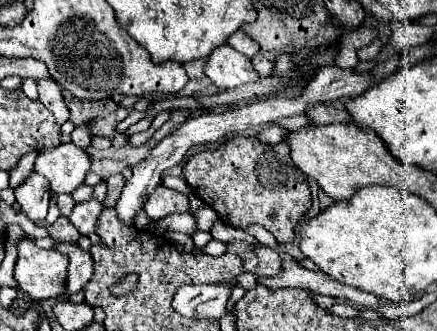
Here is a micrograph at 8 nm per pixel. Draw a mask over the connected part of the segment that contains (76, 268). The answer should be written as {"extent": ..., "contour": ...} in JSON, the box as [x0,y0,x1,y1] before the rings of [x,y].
{"extent":[37,236,93,296],"contour":[[[51,236],[39,238],[37,244],[40,248],[59,250],[59,252],[69,256],[69,276],[67,276],[64,295],[69,296],[79,292],[89,282],[89,278],[93,276],[93,256],[91,256],[91,252],[87,252],[87,250],[83,250],[77,244],[71,244],[71,242],[57,244],[57,242],[51,240]]]}

